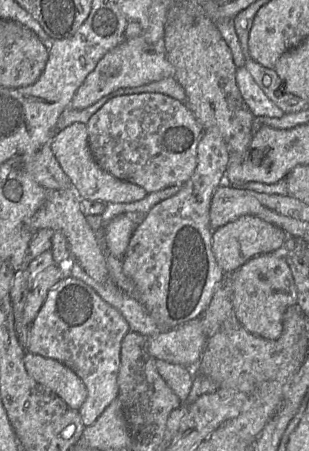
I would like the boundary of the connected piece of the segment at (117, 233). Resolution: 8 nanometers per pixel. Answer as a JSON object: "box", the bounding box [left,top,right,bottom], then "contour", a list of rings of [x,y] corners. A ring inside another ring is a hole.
{"box":[104,214,144,259],"contour":[[[122,214],[113,218],[105,226],[104,240],[112,256],[123,259],[131,236],[143,218],[144,216]]]}

